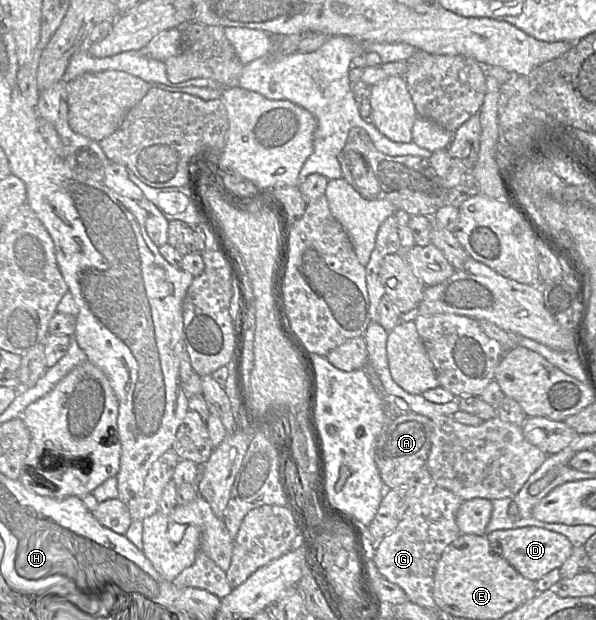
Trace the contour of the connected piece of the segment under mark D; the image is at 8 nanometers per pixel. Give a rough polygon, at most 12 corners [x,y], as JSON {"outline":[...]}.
{"outline":[[533,526],[486,535],[491,552],[536,582],[572,553]]}

